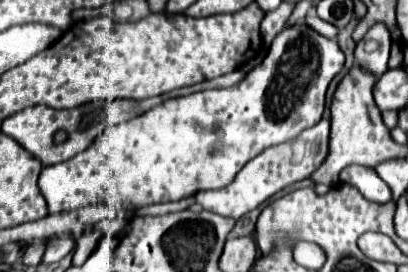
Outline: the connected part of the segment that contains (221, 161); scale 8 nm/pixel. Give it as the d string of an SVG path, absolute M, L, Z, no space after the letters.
M302 22L284 28L274 38L262 64L248 72L238 84L166 100L142 116L106 128L90 148L74 158L44 168L38 184L48 202L48 214L78 210L90 204L108 204L114 212L136 212L146 204L178 202L200 190L224 188L256 154L268 146L292 140L302 130L318 124L324 112L326 88L342 66L344 54L336 40L320 36Z

